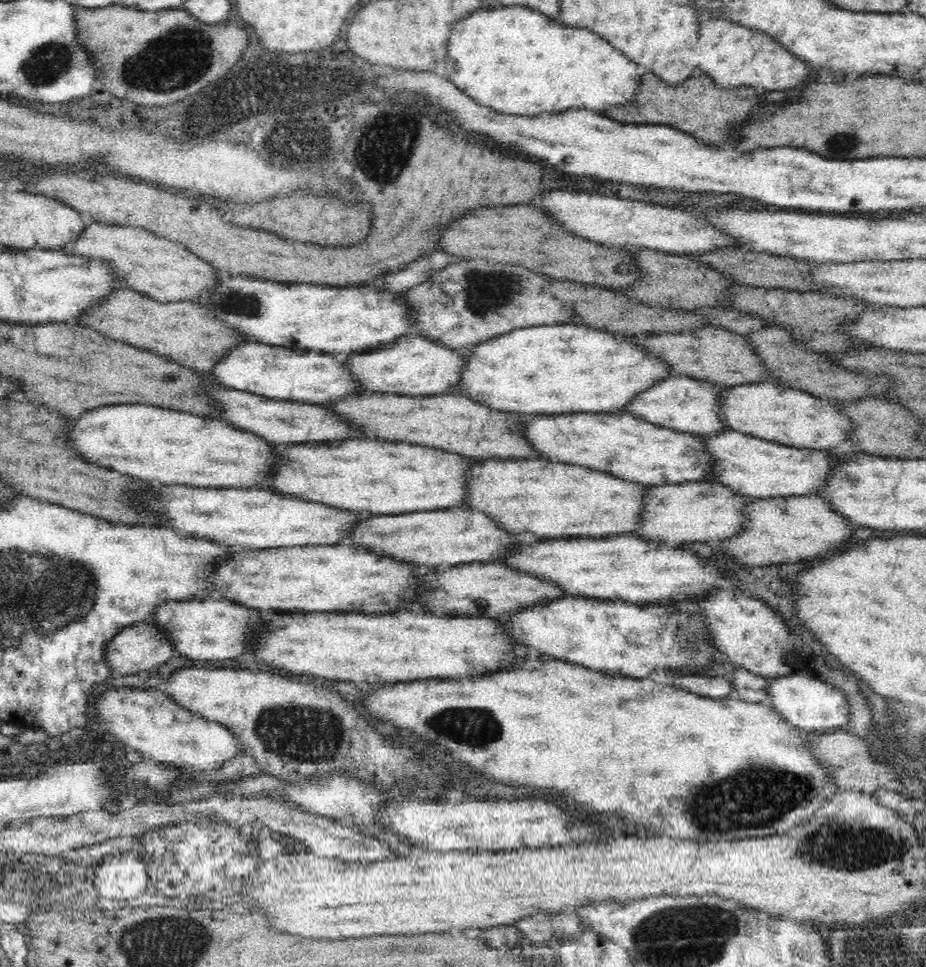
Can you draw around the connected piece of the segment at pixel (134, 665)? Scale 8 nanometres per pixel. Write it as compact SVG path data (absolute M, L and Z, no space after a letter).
M149 620L147 622L141 621L140 623L134 623L129 627L123 628L108 642L107 646L109 664L114 667L117 675L122 676L134 675L137 672L143 672L145 674L150 668L156 668L156 666L168 662L176 653L177 646L168 639L166 629Z

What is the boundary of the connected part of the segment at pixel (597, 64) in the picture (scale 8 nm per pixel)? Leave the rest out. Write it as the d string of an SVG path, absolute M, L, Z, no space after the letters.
M512 6L510 8L490 8L490 10L478 10L468 14L466 18L462 18L460 22L456 22L456 26L451 28L450 36L447 36L446 44L446 72L450 76L450 80L454 84L458 84L458 88L462 88L466 94L470 94L474 100L478 100L480 104L486 104L498 112L518 112L518 114L534 114L534 112L564 112L566 108L586 108L586 110L598 110L601 112L604 108L610 106L618 106L618 104L626 104L626 96L632 96L635 93L634 84L638 84L638 74L636 74L636 64L632 60L628 60L626 56L622 56L616 48L610 48L610 44L606 44L606 40L602 37L594 36L594 32L586 28L566 28L560 20L548 18L542 13L529 9L528 7Z

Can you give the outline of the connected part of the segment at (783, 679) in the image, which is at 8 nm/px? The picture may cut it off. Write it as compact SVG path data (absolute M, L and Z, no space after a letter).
M778 676L768 678L768 683L770 683L768 704L774 705L784 715L786 722L806 733L812 733L814 736L835 734L844 731L852 720L850 702L842 688L836 688L820 680L812 682L806 676Z

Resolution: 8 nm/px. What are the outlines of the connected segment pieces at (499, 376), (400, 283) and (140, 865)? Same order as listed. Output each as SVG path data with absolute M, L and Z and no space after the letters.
M568 323L518 328L474 347L464 347L462 355L464 359L468 359L468 366L464 368L462 382L456 388L458 394L486 403L494 409L506 409L529 417L624 411L630 402L642 397L646 390L673 376L672 365L668 365L656 353L648 351L648 347L640 344L635 338L618 336L608 329L598 329L586 324Z
M437 251L431 253L425 258L408 264L405 268L396 272L388 272L382 278L376 280L378 289L390 289L390 291L408 290L414 286L424 284L430 276L442 268L462 260L459 256L455 256L450 252Z
M116 854L95 865L93 884L99 896L109 899L113 906L142 896L148 888L147 866L140 854Z

